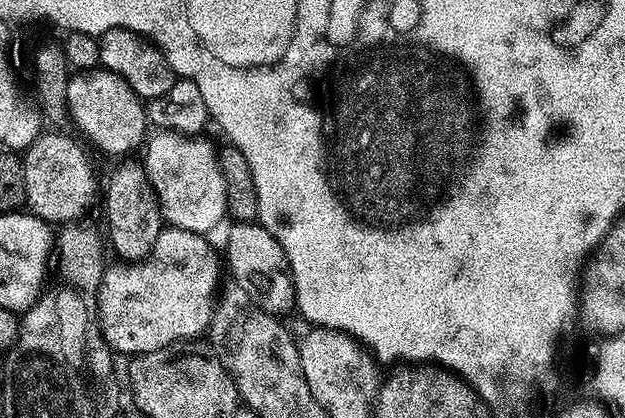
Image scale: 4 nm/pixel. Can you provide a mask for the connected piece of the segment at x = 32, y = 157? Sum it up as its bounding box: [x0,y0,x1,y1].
[23,130,98,226]

